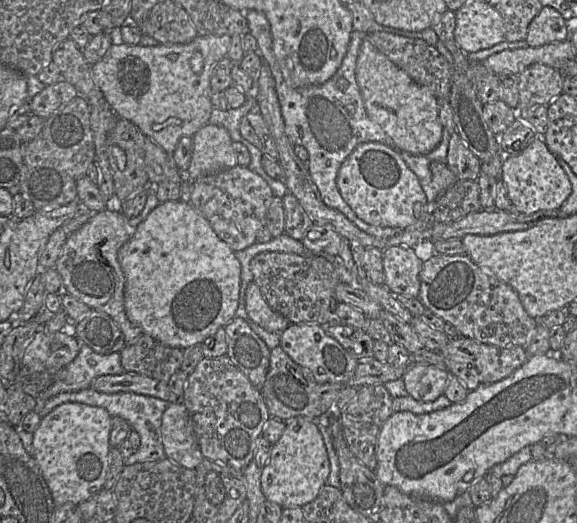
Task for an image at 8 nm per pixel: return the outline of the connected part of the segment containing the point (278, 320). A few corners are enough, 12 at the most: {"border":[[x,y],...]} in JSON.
{"border":[[254,281],[247,287],[249,318],[281,334],[291,324],[268,305]]}

